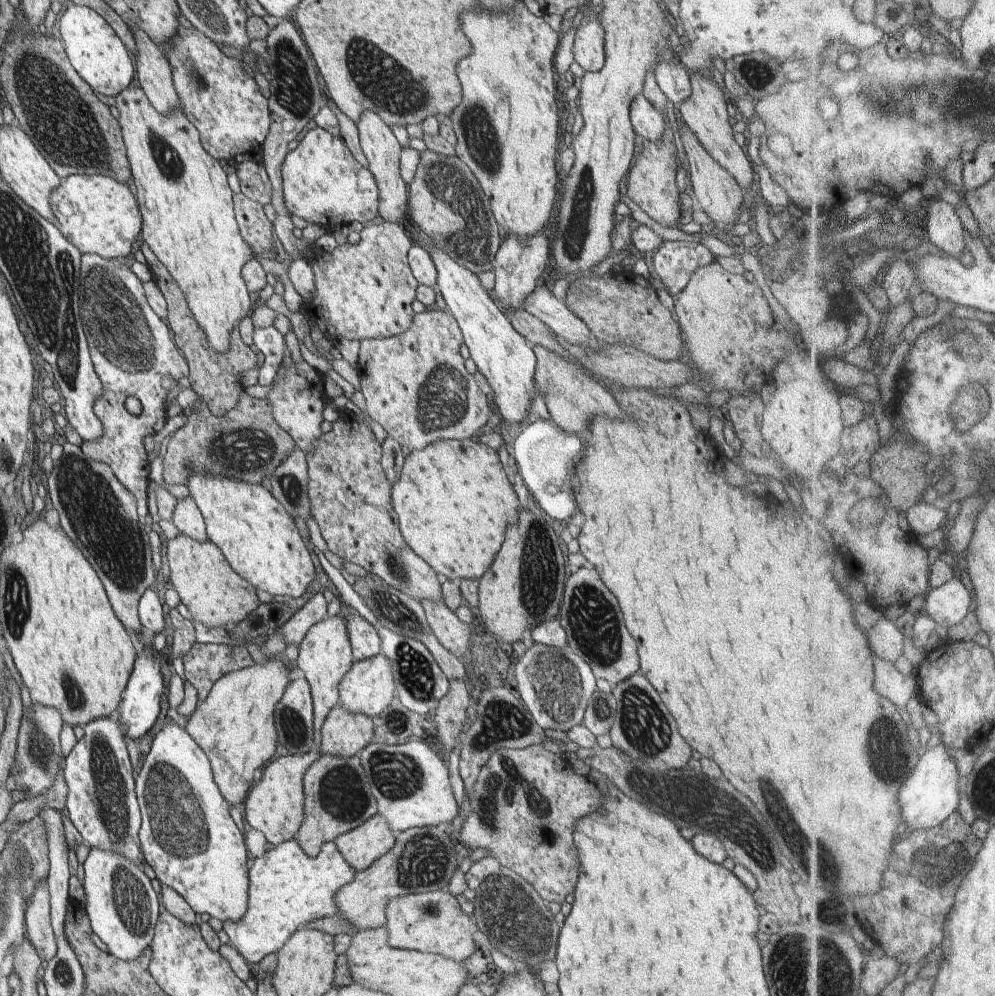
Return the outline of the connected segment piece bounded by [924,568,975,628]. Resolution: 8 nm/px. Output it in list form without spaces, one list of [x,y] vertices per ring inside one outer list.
[[[956,568],[955,577],[945,585],[933,587],[925,598],[924,611],[949,628],[964,622],[974,610],[974,594],[964,584],[962,572]]]

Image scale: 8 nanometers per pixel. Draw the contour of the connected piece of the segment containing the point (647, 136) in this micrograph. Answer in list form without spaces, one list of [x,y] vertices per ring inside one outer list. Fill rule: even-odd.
[[[638,94],[632,100],[629,116],[634,134],[642,136],[645,142],[658,142],[666,132],[664,115],[654,108],[644,94]]]

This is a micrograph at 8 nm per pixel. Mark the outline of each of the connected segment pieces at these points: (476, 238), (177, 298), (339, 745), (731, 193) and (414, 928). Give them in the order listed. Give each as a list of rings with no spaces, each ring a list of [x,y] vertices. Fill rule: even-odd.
[[[430,149],[419,152],[419,160],[412,170],[415,173],[415,183],[407,185],[407,212],[418,230],[424,236],[430,236],[439,249],[476,276],[490,270],[495,263],[495,254],[501,245],[501,239],[490,199],[485,195],[474,173],[456,155],[441,155]]]
[[[145,242],[141,244],[141,251],[147,260],[151,276],[155,278],[158,290],[161,290],[166,299],[169,310],[166,321],[172,332],[175,345],[188,363],[188,379],[191,388],[194,389],[196,394],[201,394],[200,400],[214,416],[223,417],[229,410],[236,407],[240,392],[244,390],[240,384],[240,375],[242,372],[259,367],[260,356],[256,350],[242,341],[238,326],[232,329],[229,347],[226,350],[221,350],[221,353],[219,353],[219,350],[214,350],[214,347],[209,344],[206,333],[199,328],[198,321],[195,320],[193,312],[189,309],[186,294],[179,288],[178,282],[173,280],[168,269],[164,268],[160,260],[156,258],[154,251]]]
[[[336,705],[321,728],[320,754],[349,757],[360,754],[374,736],[374,724],[368,715],[351,713]]]
[[[686,124],[680,128],[679,125],[675,125],[675,129],[679,144],[683,146],[690,163],[689,174],[691,175],[691,185],[694,191],[694,205],[703,210],[711,220],[714,220],[714,224],[722,224],[722,226],[732,224],[738,218],[740,206],[744,202],[745,191],[710,154],[706,153],[706,150],[700,146],[698,138],[690,132]]]
[[[437,890],[423,896],[410,894],[396,897],[388,902],[386,918],[388,942],[399,949],[436,953],[465,963],[478,946],[472,939],[477,926],[449,891]]]

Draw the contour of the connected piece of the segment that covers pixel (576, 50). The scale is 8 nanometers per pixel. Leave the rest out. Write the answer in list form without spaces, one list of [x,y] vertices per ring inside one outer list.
[[[592,14],[588,24],[581,24],[574,36],[573,57],[586,73],[602,70],[605,63],[605,32],[600,26],[597,14]]]

